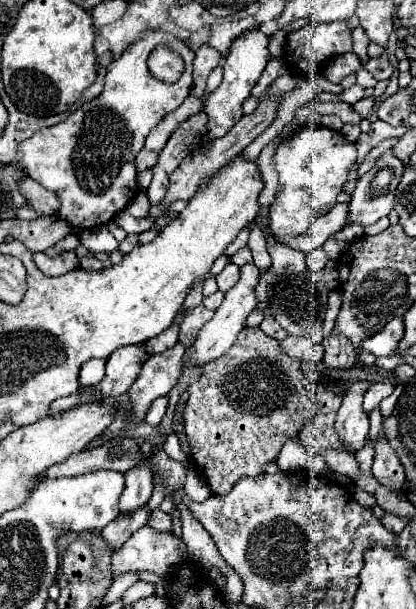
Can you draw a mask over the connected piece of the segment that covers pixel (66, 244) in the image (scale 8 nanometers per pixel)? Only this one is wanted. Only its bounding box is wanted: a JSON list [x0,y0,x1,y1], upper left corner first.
[45,235,79,257]

